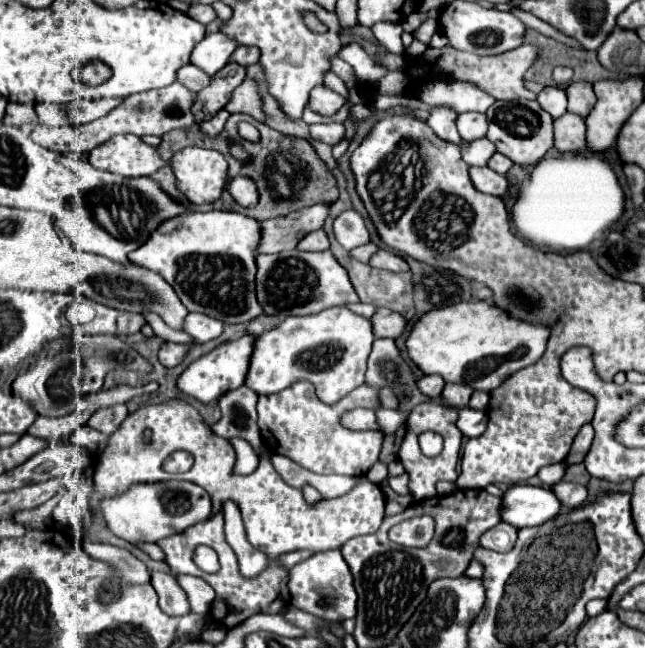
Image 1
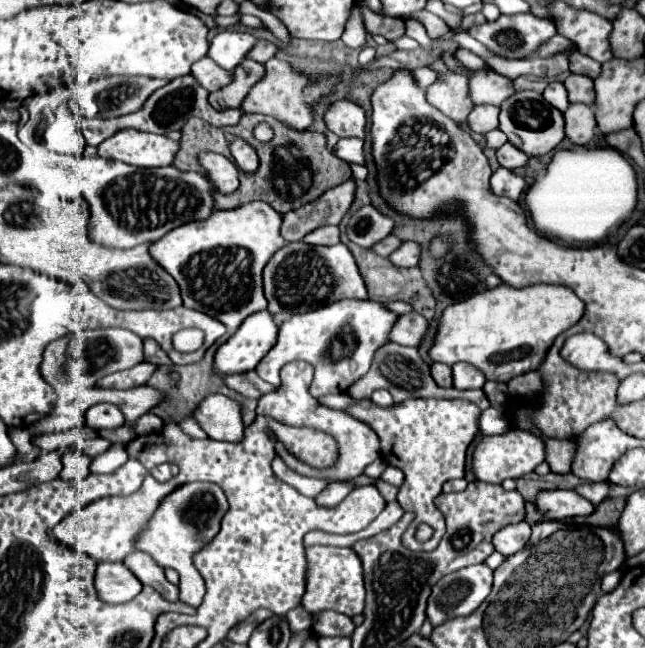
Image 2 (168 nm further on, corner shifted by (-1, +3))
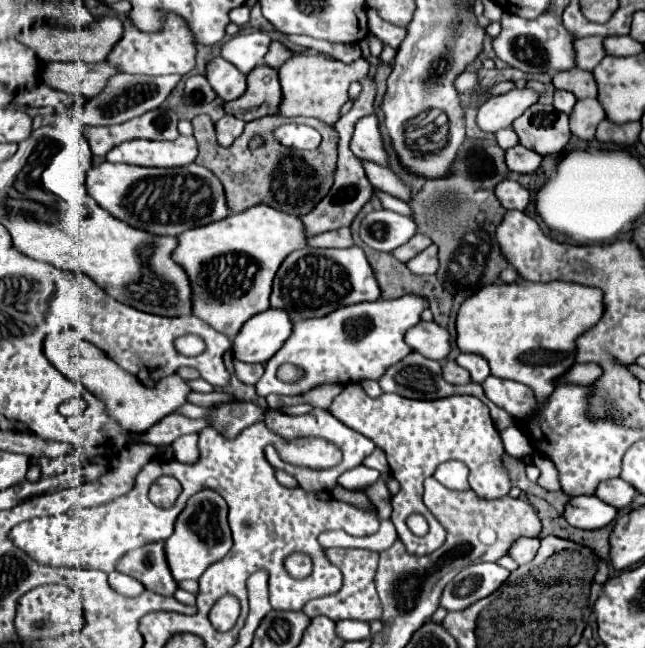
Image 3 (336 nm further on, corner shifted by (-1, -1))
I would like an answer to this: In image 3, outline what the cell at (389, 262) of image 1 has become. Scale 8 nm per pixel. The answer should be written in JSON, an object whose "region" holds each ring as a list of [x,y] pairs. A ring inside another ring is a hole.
{"region":[[[431,244],[427,250],[423,250],[419,256],[407,262],[411,272],[415,274],[435,274],[439,270],[439,258],[437,258],[437,246]]]}

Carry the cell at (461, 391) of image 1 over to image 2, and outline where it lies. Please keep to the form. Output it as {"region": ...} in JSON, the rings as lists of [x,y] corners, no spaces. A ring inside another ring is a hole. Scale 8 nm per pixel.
{"region":[[[469,364],[453,366],[453,386],[457,390],[475,390],[475,388],[483,388],[483,384],[485,384],[485,378],[481,376],[481,372],[477,372],[477,368]]]}

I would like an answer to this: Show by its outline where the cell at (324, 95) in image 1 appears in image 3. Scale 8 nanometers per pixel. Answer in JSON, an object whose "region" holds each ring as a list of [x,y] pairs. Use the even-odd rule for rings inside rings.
{"region":[[[365,116],[357,122],[351,140],[351,150],[361,160],[369,160],[385,168],[389,166],[389,156],[383,144],[383,136],[379,132],[377,116]]]}

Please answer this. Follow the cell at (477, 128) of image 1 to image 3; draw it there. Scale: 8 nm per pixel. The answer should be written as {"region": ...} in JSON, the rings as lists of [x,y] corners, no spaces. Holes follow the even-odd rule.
{"region":[[[515,88],[507,94],[493,96],[479,106],[477,124],[483,132],[495,134],[503,128],[509,128],[527,108],[539,100],[539,92],[533,88]]]}

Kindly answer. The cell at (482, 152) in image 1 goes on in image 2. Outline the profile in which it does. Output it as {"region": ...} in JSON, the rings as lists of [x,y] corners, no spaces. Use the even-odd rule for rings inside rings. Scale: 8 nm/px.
{"region":[[[491,130],[491,132],[485,134],[483,146],[485,146],[485,148],[491,148],[491,150],[497,150],[497,148],[501,148],[505,142],[507,142],[507,136],[505,136],[501,130]]]}

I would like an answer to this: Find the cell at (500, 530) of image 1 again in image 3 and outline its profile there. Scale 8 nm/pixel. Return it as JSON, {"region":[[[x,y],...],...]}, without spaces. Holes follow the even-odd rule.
{"region":[[[521,538],[517,540],[517,544],[513,544],[513,548],[509,550],[509,556],[517,562],[517,564],[527,564],[535,558],[539,550],[539,540],[529,540],[529,538]]]}

